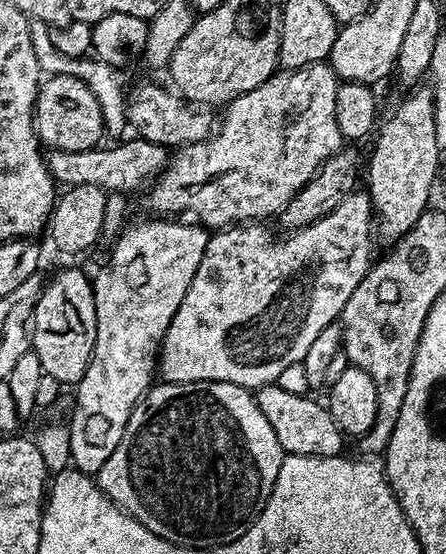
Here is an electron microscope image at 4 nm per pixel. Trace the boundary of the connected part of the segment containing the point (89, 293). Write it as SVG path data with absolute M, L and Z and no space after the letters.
M81 268L58 269L53 279L44 283L41 299L31 315L31 350L41 360L44 373L62 384L76 384L87 372L97 339L97 309L93 282Z

